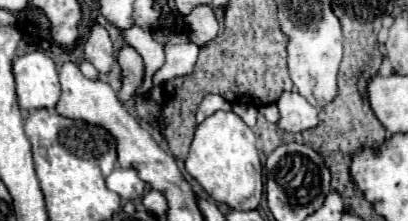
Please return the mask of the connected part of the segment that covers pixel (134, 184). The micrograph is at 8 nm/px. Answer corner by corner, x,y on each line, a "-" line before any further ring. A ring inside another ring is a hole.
115,166
113,172
107,176
107,188
117,192
123,200
135,200
143,196
145,182
139,178
139,172
135,168
121,168

